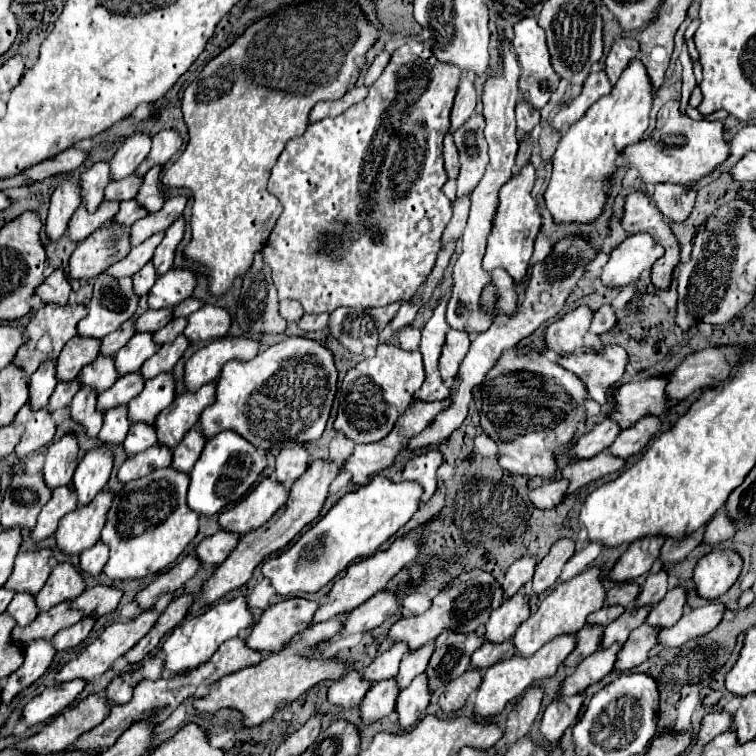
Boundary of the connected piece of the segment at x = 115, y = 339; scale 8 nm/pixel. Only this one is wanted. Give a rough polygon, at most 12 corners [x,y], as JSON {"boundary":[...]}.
{"boundary":[[134,318],[102,338],[100,354],[116,354],[136,332]]}

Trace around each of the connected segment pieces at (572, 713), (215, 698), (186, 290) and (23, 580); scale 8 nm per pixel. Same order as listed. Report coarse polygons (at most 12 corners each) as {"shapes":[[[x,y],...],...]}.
{"shapes":[[[584,692],[556,696],[546,706],[540,732],[556,744],[576,722]],[[336,616],[290,638],[286,650],[220,678],[194,710],[232,708],[258,726],[322,680],[340,660],[302,652],[342,630]],[[196,268],[158,276],[148,306],[160,310],[192,296]],[[52,550],[20,552],[4,588],[38,594],[52,572]]]}

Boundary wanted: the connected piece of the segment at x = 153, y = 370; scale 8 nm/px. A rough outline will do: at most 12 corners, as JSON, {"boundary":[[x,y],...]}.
{"boundary":[[180,334],[142,364],[144,380],[170,372],[188,348]]}

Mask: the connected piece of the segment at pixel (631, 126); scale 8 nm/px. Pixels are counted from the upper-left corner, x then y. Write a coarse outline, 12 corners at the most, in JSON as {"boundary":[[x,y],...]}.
{"boundary":[[632,60],[562,134],[544,194],[554,224],[590,224],[654,94]]}

